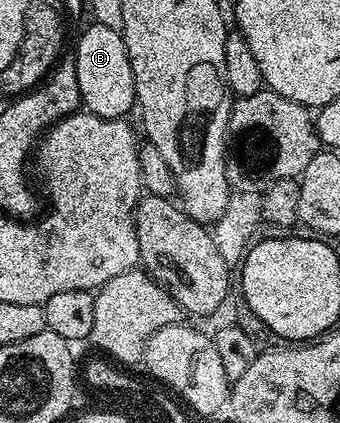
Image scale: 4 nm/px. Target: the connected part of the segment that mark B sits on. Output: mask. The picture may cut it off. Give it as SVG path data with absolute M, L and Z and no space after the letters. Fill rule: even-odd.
M91 24L91 27L79 38L73 47L75 67L77 68L77 88L81 88L79 97L82 109L99 118L128 117L130 110L136 109L135 77L129 64L129 52L123 43L119 30L108 26Z

